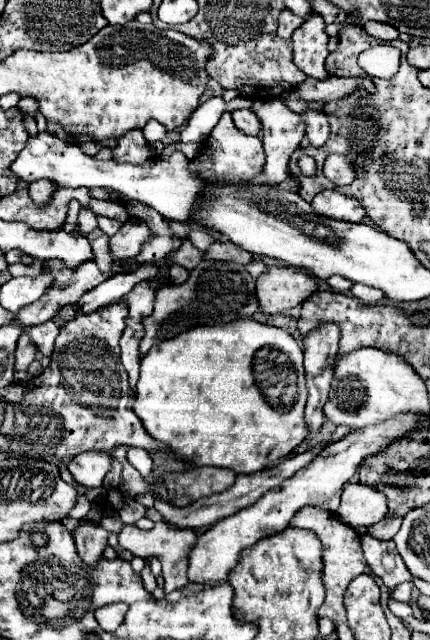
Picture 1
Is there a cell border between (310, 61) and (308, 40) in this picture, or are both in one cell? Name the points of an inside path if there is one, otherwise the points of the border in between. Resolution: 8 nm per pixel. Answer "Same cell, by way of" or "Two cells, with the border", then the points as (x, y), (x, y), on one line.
Same cell, by way of (310, 51)

